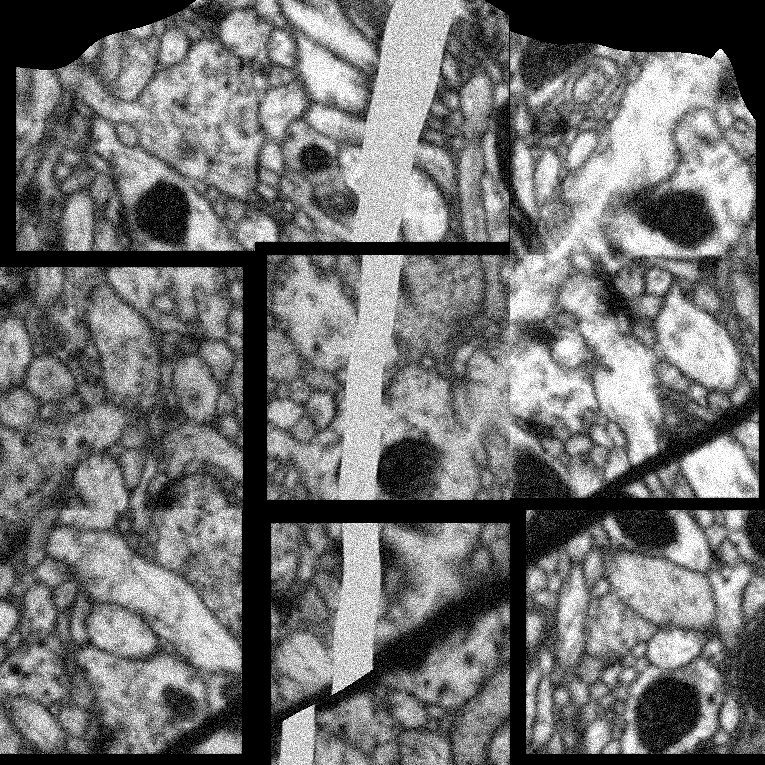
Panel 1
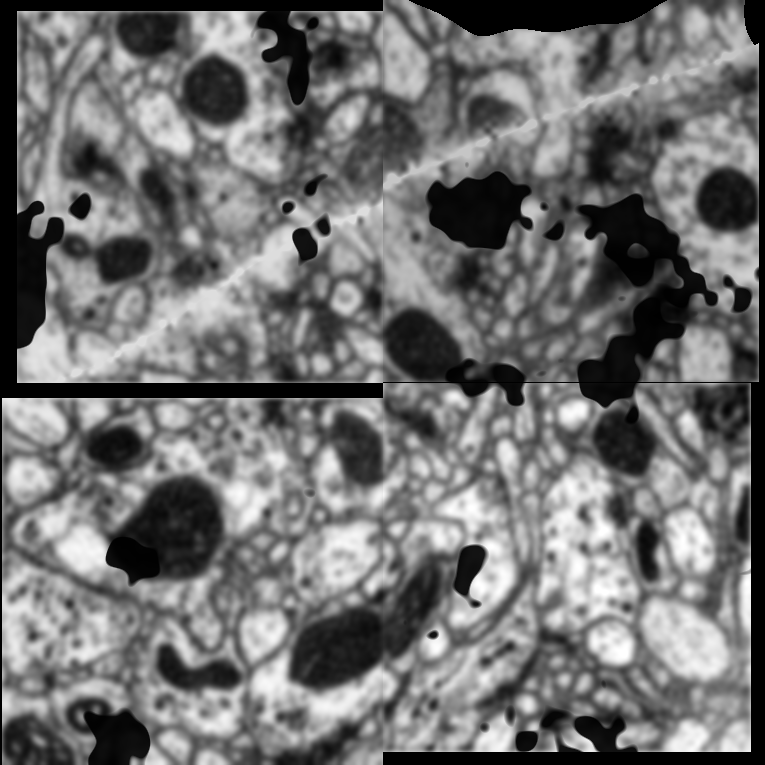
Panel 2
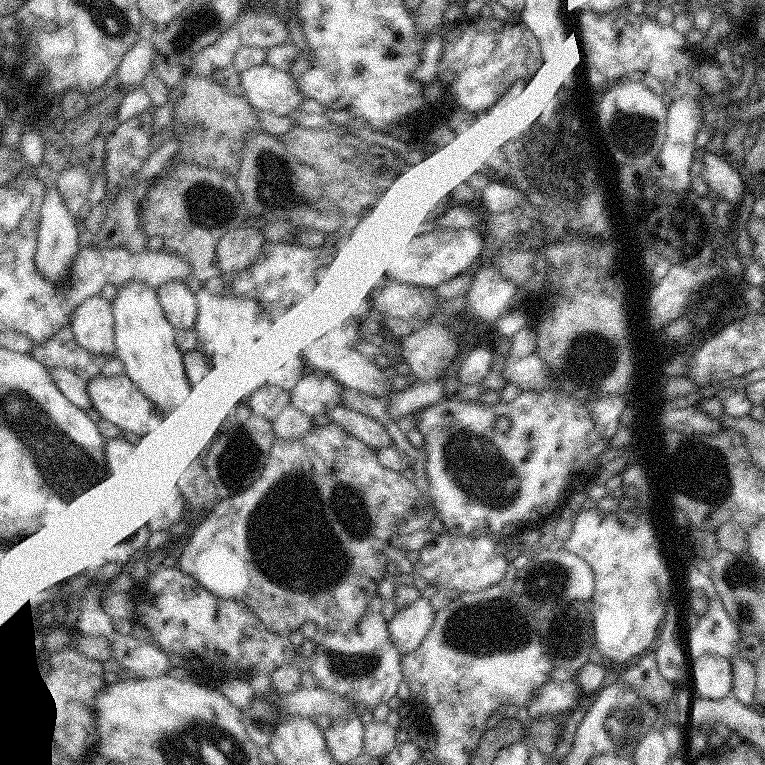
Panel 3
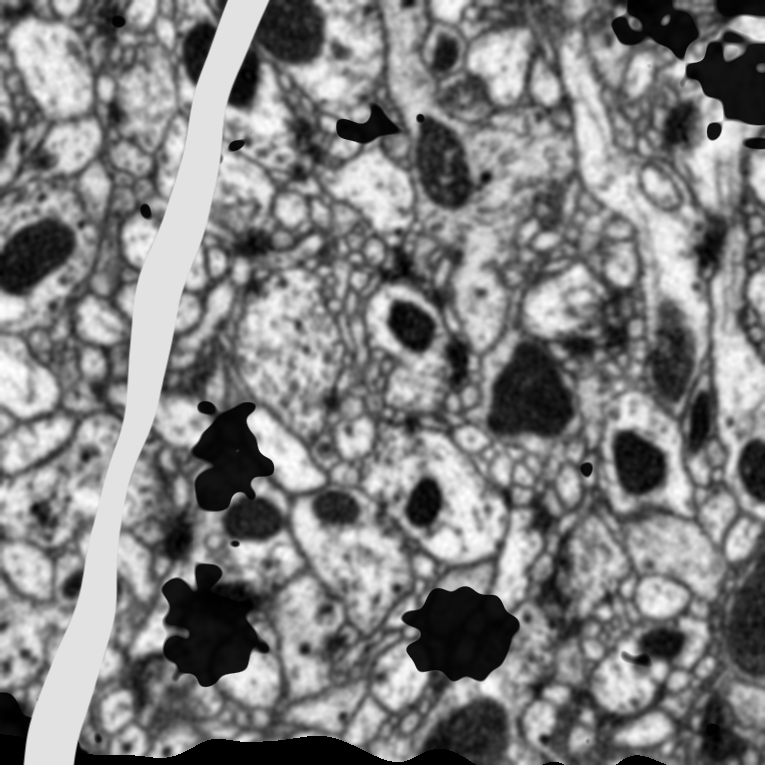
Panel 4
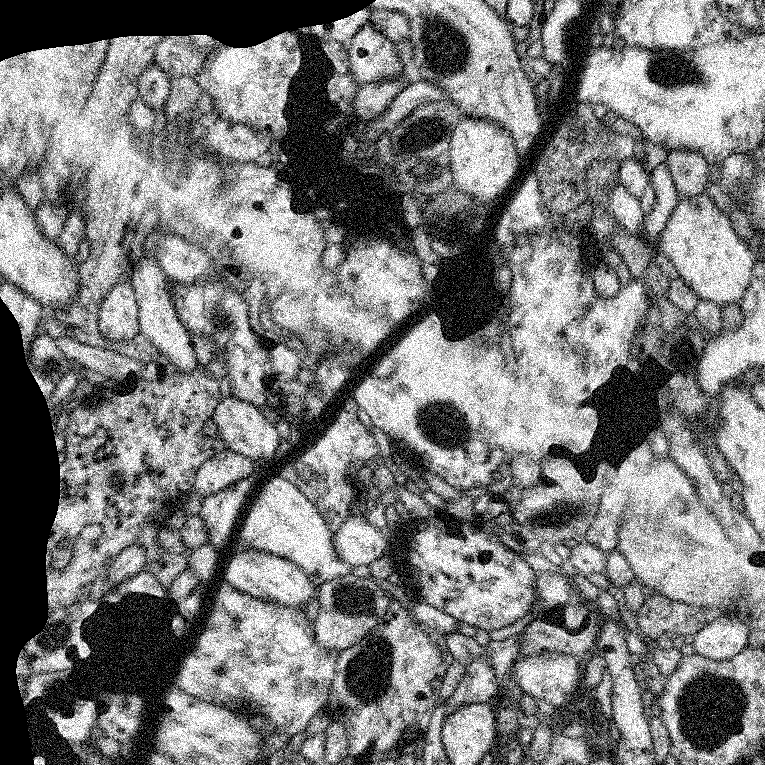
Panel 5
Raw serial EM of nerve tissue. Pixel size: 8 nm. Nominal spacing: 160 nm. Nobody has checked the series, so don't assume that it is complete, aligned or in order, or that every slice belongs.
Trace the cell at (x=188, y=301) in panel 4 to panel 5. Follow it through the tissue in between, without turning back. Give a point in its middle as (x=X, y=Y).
(x=220, y=472)

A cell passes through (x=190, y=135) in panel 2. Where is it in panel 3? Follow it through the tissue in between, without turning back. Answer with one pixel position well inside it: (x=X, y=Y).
(x=270, y=90)

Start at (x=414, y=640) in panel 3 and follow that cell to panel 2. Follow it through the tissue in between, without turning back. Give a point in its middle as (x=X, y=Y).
(x=262, y=633)

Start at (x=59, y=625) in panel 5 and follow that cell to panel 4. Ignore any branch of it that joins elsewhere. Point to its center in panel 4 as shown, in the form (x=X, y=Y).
(x=28, y=444)

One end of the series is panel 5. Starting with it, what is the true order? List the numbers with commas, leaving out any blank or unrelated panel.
5, 1, 4, 2, 3

